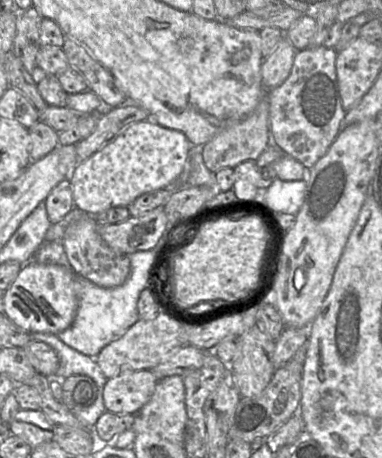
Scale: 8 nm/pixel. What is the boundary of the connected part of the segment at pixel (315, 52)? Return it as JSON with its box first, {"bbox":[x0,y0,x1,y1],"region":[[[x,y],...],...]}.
{"bbox":[267,45,346,169],"region":[[[323,45],[309,46],[297,51],[287,79],[280,86],[267,90],[271,143],[309,169],[327,153],[341,130],[341,123],[346,114],[338,90],[335,65],[337,54],[335,48]]]}

